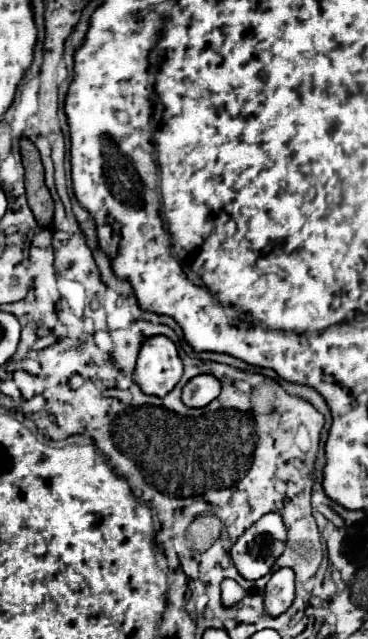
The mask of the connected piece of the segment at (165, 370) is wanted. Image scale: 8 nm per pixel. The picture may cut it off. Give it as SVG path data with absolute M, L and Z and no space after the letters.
M157 335L143 343L135 367L137 385L143 393L165 397L179 383L181 375L183 361L171 339Z

